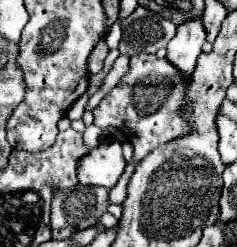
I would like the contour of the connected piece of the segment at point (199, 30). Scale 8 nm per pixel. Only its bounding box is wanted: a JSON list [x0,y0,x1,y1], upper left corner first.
[167,17,207,75]

